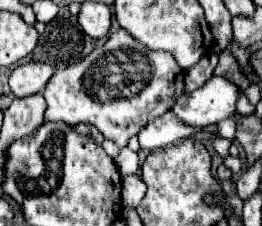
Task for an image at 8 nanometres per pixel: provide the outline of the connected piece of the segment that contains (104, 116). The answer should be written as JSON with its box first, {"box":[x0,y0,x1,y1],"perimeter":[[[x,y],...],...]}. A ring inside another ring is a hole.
{"box":[43,29,183,147],"perimeter":[[[119,29],[107,39],[105,45],[95,47],[79,63],[55,71],[55,75],[49,79],[49,83],[43,91],[43,95],[47,99],[45,121],[61,119],[71,127],[75,127],[77,123],[91,123],[107,139],[113,139],[119,147],[125,147],[129,137],[137,135],[155,117],[167,113],[173,107],[173,103],[179,99],[181,93],[183,93],[183,69],[177,65],[173,55],[165,53],[165,51],[145,49],[145,45],[141,45],[137,39],[133,39],[125,29]],[[91,55],[101,55],[101,57],[95,59]],[[91,71],[113,71],[113,79],[119,79],[119,81],[121,79],[145,79],[145,85],[131,99],[111,99],[107,103],[101,103],[101,101],[93,99],[83,85],[85,75],[89,75]],[[139,73],[145,73],[145,77]]]}

